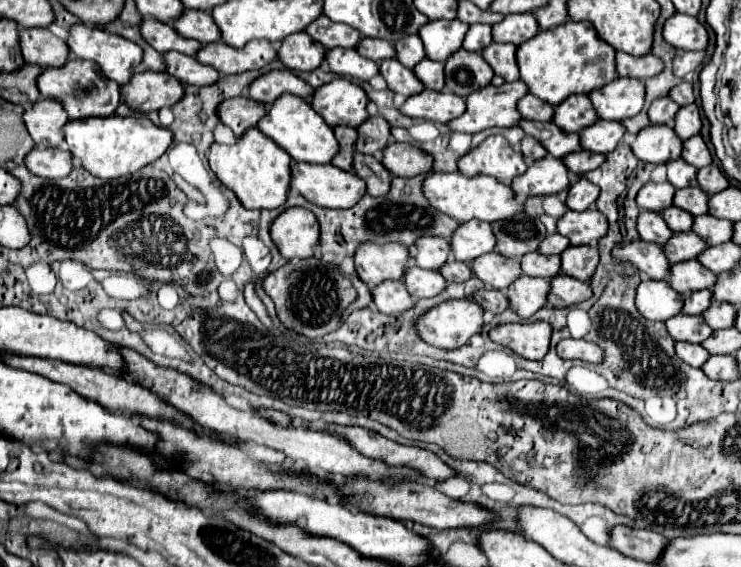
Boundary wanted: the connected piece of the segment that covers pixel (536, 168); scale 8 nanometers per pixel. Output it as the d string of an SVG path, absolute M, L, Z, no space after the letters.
M542 157L534 161L522 175L514 177L510 189L514 195L532 197L532 195L554 195L568 187L568 169L556 157Z

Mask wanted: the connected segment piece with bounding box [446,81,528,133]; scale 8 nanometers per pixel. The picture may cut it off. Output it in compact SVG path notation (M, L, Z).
M522 81L476 89L466 97L464 115L448 121L446 125L450 131L460 133L478 133L488 127L512 127L520 119L516 103L526 93L528 89Z

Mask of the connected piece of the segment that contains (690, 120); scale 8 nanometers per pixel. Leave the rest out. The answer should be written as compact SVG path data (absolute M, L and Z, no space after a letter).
M690 103L690 105L684 105L678 109L678 113L674 117L674 131L682 141L686 137L698 135L700 127L702 127L702 121L700 121L700 113L698 113L696 103Z

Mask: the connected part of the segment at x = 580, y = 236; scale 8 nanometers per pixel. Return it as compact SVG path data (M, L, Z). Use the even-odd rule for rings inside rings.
M590 207L584 213L568 209L558 219L556 227L558 227L558 233L568 237L572 245L592 245L606 235L608 221L596 207Z

